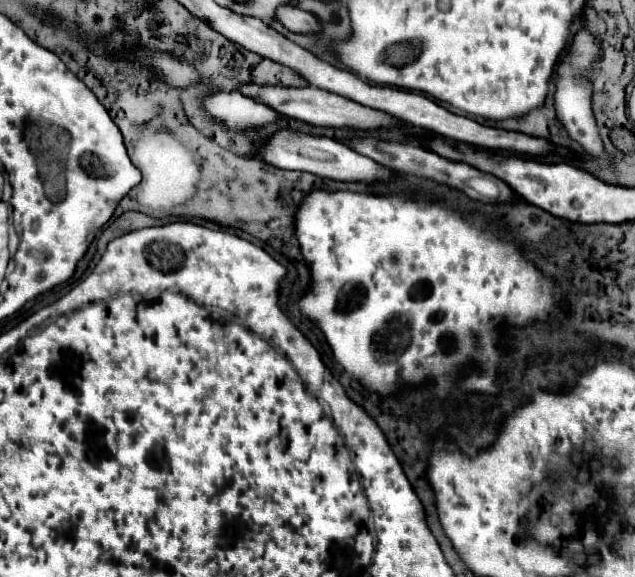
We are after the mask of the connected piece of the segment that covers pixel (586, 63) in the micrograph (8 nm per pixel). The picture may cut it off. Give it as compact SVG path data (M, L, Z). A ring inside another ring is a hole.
M579 30L573 40L573 48L567 56L567 60L559 66L559 76L557 76L557 92L555 92L555 110L557 110L557 120L567 128L569 136L577 140L579 144L585 146L585 150L593 156L603 156L603 142L597 134L597 126L593 120L591 112L591 86L585 78L587 70L591 68L591 62L599 54L599 40L595 40L589 32Z

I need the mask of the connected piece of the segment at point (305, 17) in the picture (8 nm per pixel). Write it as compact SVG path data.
M283 4L275 10L275 20L279 20L285 28L289 28L291 32L317 32L319 30L319 20L309 14L309 12L303 12L291 4Z

